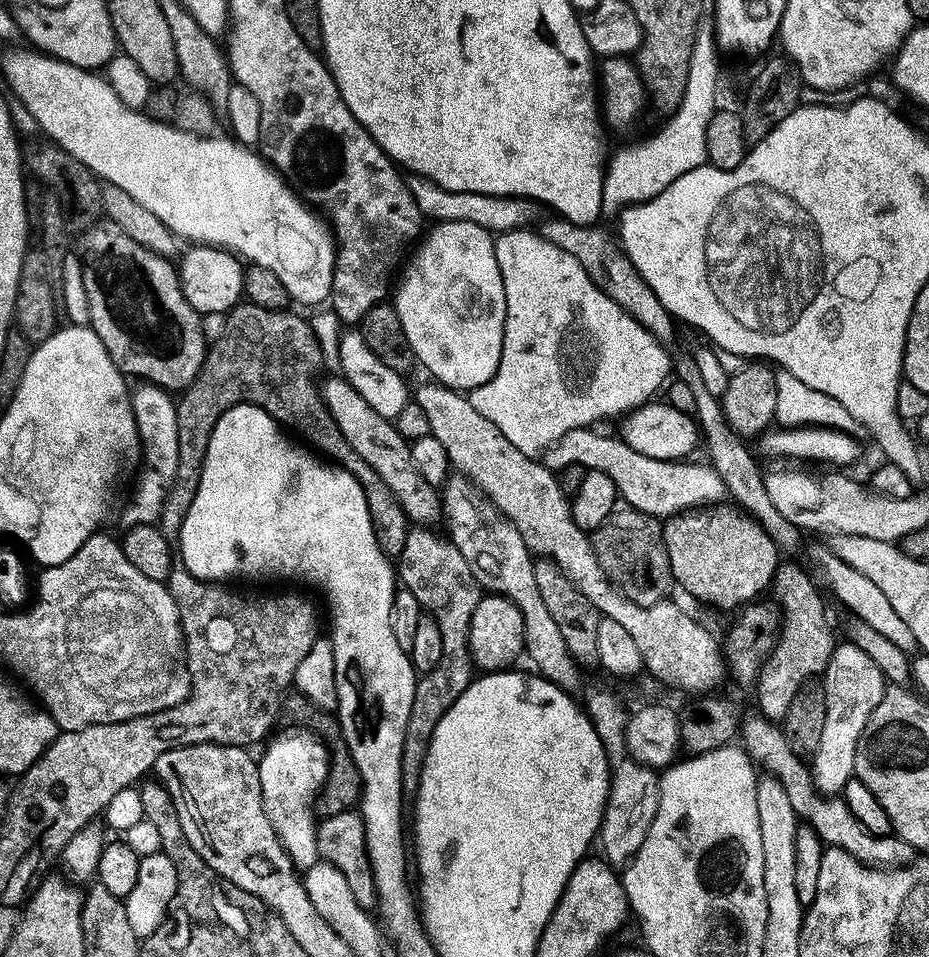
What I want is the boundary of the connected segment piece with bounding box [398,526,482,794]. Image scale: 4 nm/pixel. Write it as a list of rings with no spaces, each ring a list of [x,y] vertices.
[[[428,526],[409,527],[406,546],[402,546],[398,557],[399,583],[410,594],[414,594],[414,598],[418,598],[421,609],[427,615],[432,616],[434,622],[438,622],[438,631],[442,633],[442,659],[438,661],[438,666],[434,666],[434,670],[423,673],[417,679],[414,690],[414,706],[410,706],[410,718],[406,722],[406,734],[402,738],[401,783],[404,784],[405,793],[408,794],[415,793],[420,781],[420,771],[424,765],[426,750],[430,746],[430,738],[434,734],[434,726],[438,726],[438,722],[442,722],[442,714],[446,714],[446,710],[450,710],[450,706],[454,706],[454,702],[458,702],[458,698],[468,689],[468,685],[474,679],[474,665],[468,649],[468,635],[470,634],[470,618],[474,618],[474,606],[478,606],[482,595],[480,584],[474,578],[466,558],[462,558],[462,554],[455,548],[451,540],[445,538],[441,533],[440,537],[438,533],[432,531],[436,530]]]

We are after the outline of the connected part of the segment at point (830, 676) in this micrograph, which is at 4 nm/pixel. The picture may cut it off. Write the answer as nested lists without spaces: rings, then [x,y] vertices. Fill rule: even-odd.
[[[840,642],[822,673],[822,683],[826,694],[826,723],[818,741],[818,750],[810,757],[810,767],[817,791],[823,795],[837,795],[843,791],[846,782],[853,779],[858,738],[862,738],[862,730],[866,730],[866,722],[870,722],[870,714],[874,714],[874,706],[882,702],[886,681],[882,670],[865,651],[856,645]]]

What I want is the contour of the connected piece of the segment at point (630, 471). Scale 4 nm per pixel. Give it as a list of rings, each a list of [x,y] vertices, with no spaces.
[[[575,428],[566,434],[562,434],[562,438],[558,438],[558,442],[554,442],[542,454],[543,464],[557,474],[570,466],[582,466],[593,472],[610,474],[610,478],[614,478],[614,482],[616,483],[616,491],[619,499],[627,507],[637,508],[657,518],[676,516],[680,512],[718,504],[725,499],[726,491],[724,482],[720,476],[713,475],[711,477],[712,480],[704,480],[700,484],[700,468],[698,465],[688,464],[692,462],[646,458],[646,454],[638,454],[636,450],[630,450],[630,446],[622,438],[616,437],[615,440],[612,436],[603,436],[602,433],[596,431],[600,430]]]

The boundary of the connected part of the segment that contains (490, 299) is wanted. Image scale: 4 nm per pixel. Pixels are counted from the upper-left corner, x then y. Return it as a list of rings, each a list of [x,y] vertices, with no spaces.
[[[439,221],[431,227],[428,237],[426,232],[415,245],[416,253],[400,280],[392,303],[419,367],[424,367],[435,383],[457,390],[471,390],[494,378],[502,358],[504,323],[508,315],[502,270],[498,270],[496,241],[493,233],[468,221]]]

